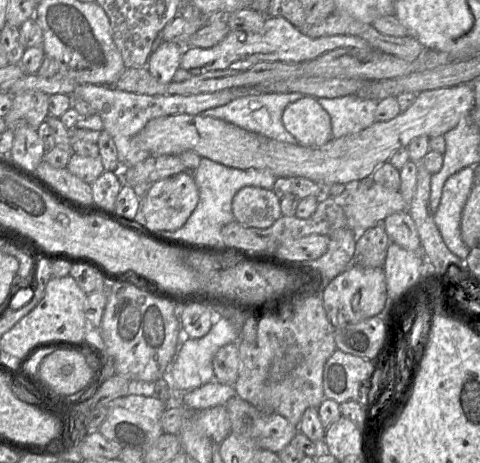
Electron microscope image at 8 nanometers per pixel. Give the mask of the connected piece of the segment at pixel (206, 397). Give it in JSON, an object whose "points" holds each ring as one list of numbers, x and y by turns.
{"points":[[214,379,199,388,183,393,181,401,188,410,202,410,225,405,235,395,233,386,222,384]]}

